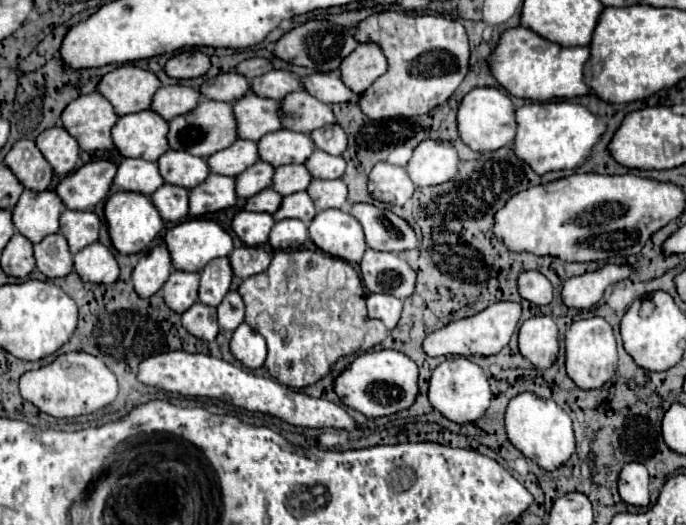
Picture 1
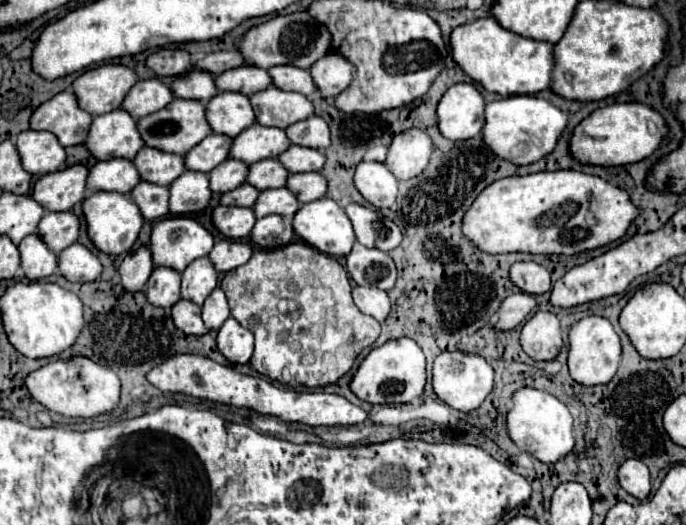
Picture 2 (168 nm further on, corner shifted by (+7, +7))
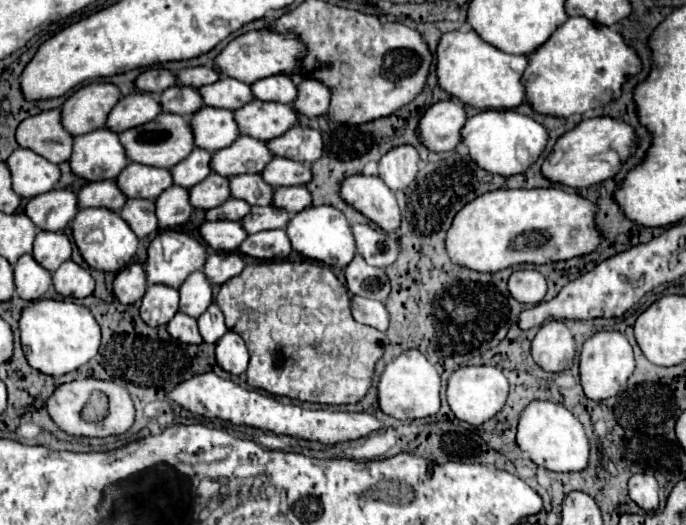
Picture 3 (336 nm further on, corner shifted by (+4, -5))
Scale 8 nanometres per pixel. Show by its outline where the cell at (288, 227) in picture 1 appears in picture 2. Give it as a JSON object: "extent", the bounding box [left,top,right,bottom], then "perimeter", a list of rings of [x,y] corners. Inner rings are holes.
{"extent":[251,216,293,248],"perimeter":[[[265,216],[259,218],[253,232],[251,232],[251,242],[259,244],[261,248],[281,248],[291,242],[293,238],[293,226],[289,216]]]}

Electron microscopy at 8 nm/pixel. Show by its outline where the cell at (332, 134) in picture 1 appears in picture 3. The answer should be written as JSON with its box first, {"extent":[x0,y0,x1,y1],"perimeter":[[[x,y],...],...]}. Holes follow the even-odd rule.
{"extent":[268,126,324,164],"perimeter":[[[296,126],[296,128],[292,128],[292,132],[286,132],[284,136],[270,140],[268,148],[272,148],[272,152],[276,156],[312,164],[322,156],[324,142],[322,142],[322,136],[318,130]]]}

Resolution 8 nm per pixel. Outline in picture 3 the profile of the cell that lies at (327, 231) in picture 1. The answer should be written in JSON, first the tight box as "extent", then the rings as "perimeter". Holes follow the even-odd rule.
{"extent":[286,206,356,268],"perimeter":[[[332,206],[304,208],[304,212],[298,212],[296,216],[290,218],[286,232],[288,232],[288,238],[296,252],[304,254],[306,258],[324,262],[328,266],[346,268],[356,254],[356,242],[352,236],[352,228],[350,228],[348,220],[344,218],[344,214]]]}

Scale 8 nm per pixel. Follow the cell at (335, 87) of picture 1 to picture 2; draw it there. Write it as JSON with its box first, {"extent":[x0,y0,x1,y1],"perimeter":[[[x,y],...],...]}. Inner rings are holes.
{"extent":[267,64,317,96],"perimeter":[[[287,64],[287,66],[273,66],[267,72],[269,72],[269,76],[273,76],[273,86],[277,86],[281,90],[301,92],[305,96],[317,90],[309,70],[303,70],[303,68]]]}

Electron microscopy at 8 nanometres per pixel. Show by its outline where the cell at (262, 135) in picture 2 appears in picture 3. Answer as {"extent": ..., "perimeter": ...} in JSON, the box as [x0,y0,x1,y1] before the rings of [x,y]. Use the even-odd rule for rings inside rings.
{"extent":[212,136,274,176],"perimeter":[[[240,136],[232,148],[222,148],[212,156],[212,170],[222,176],[238,174],[260,174],[266,164],[274,158],[264,140],[252,136]]]}

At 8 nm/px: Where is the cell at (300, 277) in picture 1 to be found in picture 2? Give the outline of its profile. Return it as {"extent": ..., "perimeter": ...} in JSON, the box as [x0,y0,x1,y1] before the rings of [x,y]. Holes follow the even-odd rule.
{"extent":[221,244,381,386],"perimeter":[[[287,244],[275,250],[255,250],[249,264],[227,272],[221,280],[231,316],[255,336],[255,350],[249,366],[259,374],[289,386],[329,386],[345,376],[363,348],[371,346],[381,332],[381,324],[363,314],[351,298],[351,282],[345,268],[331,256],[309,244]]]}

